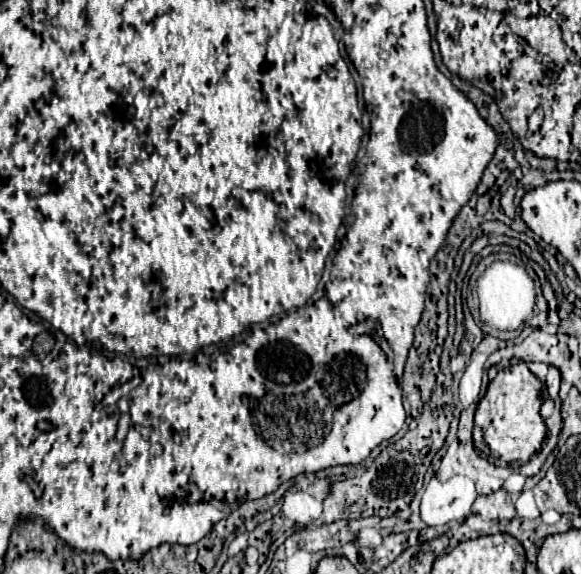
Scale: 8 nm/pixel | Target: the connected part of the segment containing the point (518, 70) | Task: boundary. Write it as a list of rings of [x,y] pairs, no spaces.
[[[522,54],[513,60],[509,76],[527,82],[540,81],[545,77],[545,66],[535,58]]]

